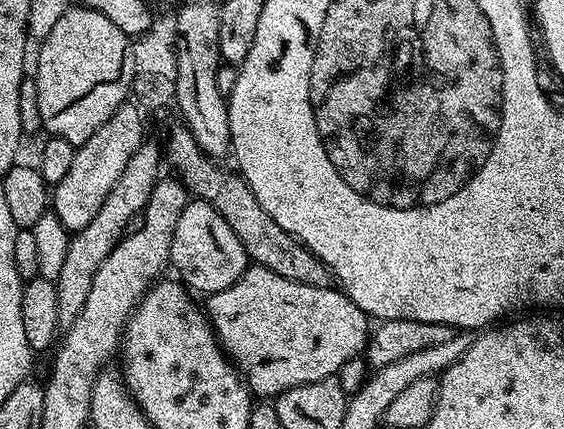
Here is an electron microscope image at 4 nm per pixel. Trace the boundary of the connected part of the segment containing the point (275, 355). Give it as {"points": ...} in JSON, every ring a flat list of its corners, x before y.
{"points":[[256,265,246,267,235,285,208,296,207,303,218,343,257,397,276,397,299,385,334,378,347,361,364,352,371,334,365,312,344,291,287,281]]}

